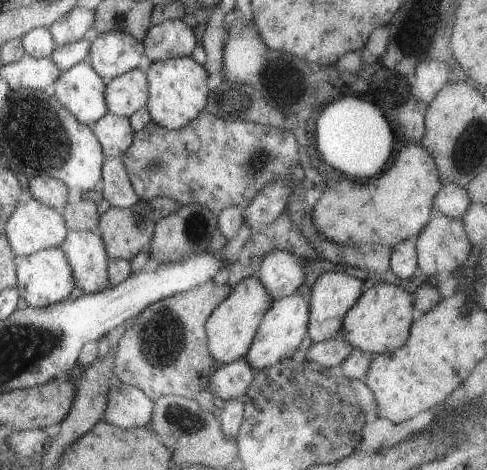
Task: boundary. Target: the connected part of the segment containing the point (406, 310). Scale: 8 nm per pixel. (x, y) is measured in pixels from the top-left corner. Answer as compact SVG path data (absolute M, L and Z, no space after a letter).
M428 280L424 281L412 294L401 286L378 283L363 292L356 304L346 313L339 334L355 349L369 352L374 356L382 352L394 352L408 340L412 322L418 320L422 314L426 314L430 308L434 308L442 299L438 289L430 285Z

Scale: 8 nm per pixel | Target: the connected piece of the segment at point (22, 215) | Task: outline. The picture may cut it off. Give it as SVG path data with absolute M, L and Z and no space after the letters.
M30 198L25 205L16 206L4 230L17 258L60 247L69 231L61 211L34 198Z

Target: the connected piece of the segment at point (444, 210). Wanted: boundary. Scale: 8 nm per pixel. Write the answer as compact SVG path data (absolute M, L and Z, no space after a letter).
M448 183L443 184L436 193L433 210L455 219L461 219L466 210L470 208L471 203L465 186Z

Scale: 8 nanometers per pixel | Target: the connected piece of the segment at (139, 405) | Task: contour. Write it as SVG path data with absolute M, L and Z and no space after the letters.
M113 380L109 386L104 420L120 428L145 427L152 420L155 401L139 388Z

